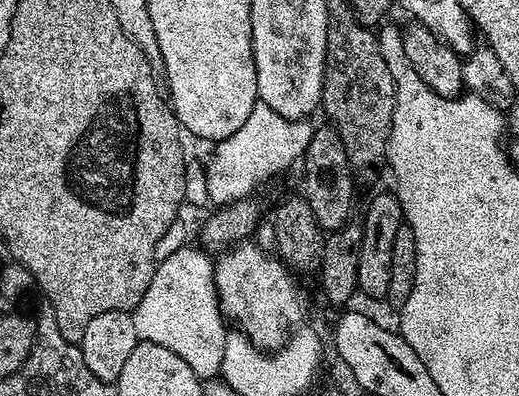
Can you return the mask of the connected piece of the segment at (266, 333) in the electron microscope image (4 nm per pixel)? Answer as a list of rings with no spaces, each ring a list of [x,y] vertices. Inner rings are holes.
[[[241,240],[225,249],[215,259],[212,272],[221,315],[229,323],[237,322],[240,325],[237,327],[261,352],[279,350],[292,331],[305,321],[308,298],[296,279],[299,277],[279,257],[263,250],[255,241]]]

